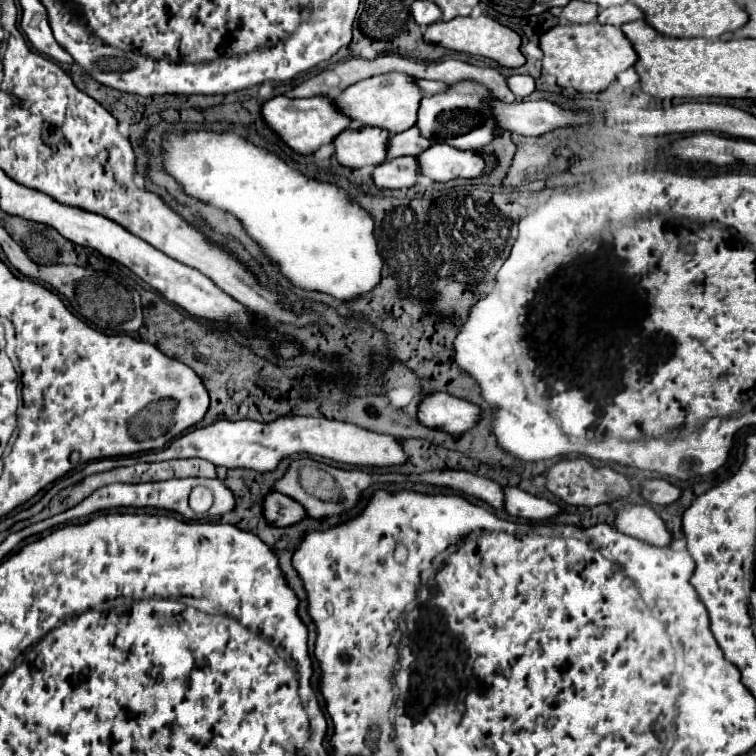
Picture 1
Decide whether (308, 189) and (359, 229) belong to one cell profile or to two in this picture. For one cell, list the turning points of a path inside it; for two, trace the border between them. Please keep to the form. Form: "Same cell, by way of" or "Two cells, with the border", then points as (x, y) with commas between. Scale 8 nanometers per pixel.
Same cell, by way of (328, 220)

